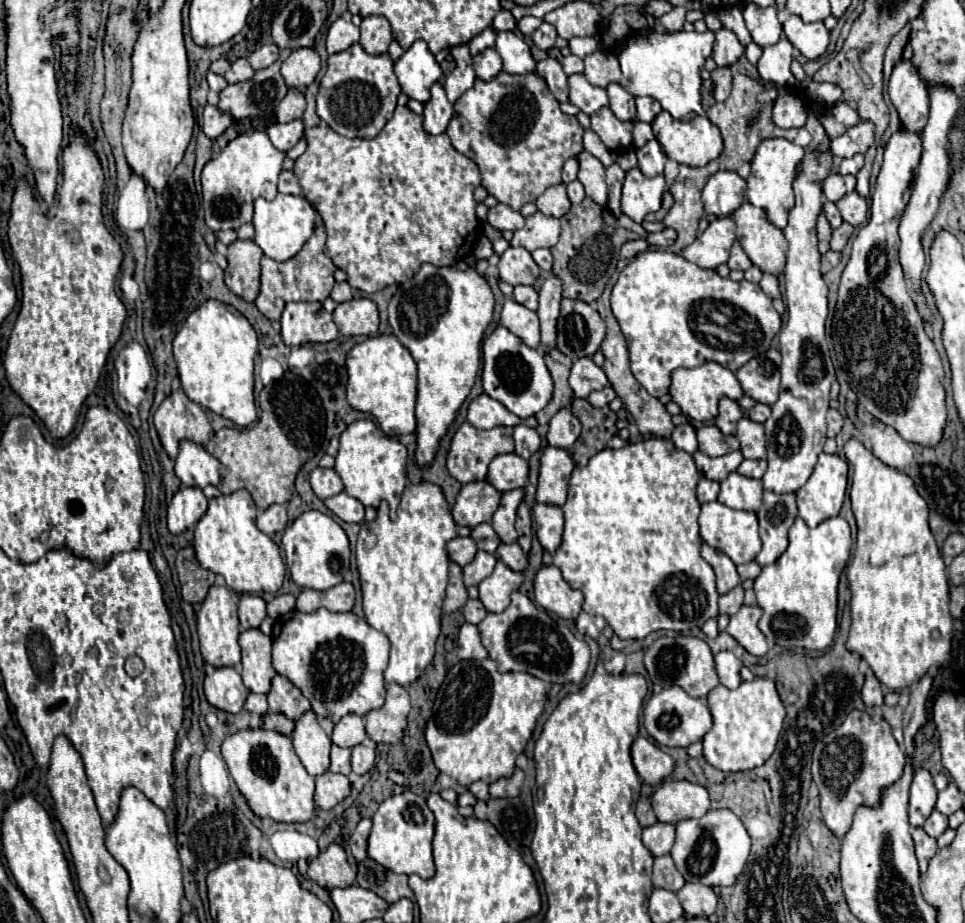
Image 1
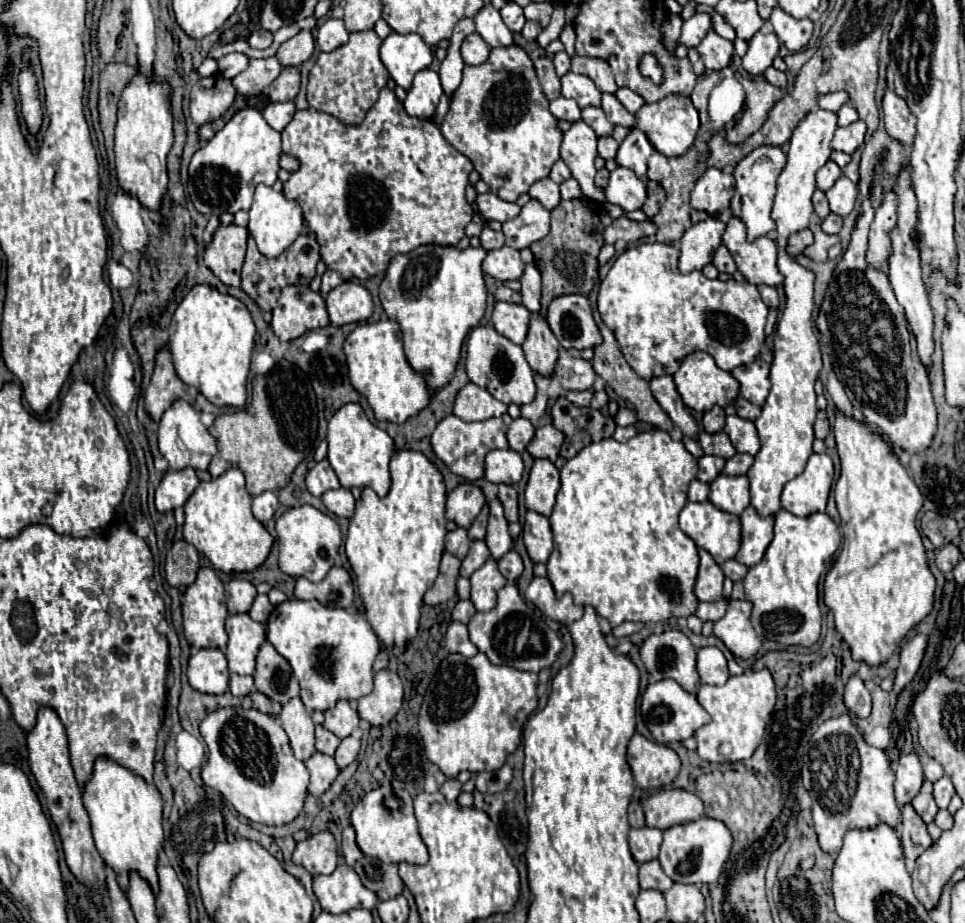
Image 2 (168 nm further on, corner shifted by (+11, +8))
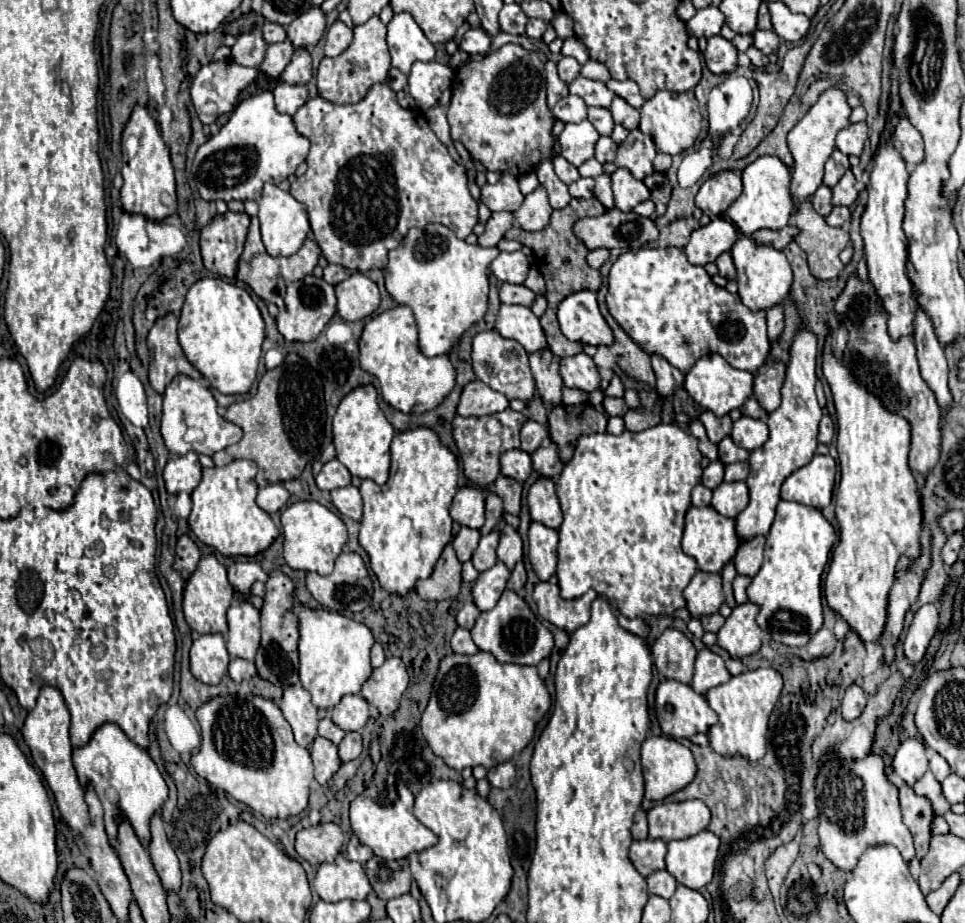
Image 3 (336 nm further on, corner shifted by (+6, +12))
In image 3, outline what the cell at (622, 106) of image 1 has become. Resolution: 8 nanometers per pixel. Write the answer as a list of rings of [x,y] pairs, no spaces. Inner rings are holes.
[[[615,97],[609,109],[611,109],[611,113],[613,113],[615,123],[623,125],[627,131],[631,131],[631,129],[637,129],[637,127],[639,127],[639,111],[637,111],[635,107],[631,107],[625,99]]]

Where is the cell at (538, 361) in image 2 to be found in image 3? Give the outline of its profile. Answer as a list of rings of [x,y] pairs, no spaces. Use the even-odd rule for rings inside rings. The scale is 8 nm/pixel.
[[[545,347],[541,351],[531,353],[529,363],[537,383],[537,391],[543,397],[545,405],[549,407],[559,405],[563,389],[563,379],[559,375],[559,357],[555,357],[549,347]]]

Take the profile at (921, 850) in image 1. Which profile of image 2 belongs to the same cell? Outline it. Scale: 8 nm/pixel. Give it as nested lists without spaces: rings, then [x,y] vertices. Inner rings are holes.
[[[904,805],[902,809],[902,827],[900,827],[900,843],[904,849],[906,869],[908,873],[914,871],[916,859],[932,845],[932,839],[926,831],[926,823],[918,817],[912,805]]]

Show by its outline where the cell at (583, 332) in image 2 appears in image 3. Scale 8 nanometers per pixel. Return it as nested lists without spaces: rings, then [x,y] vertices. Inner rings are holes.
[[[579,291],[565,297],[557,309],[557,321],[569,341],[595,347],[613,343],[613,333],[599,313],[597,295],[593,291]]]

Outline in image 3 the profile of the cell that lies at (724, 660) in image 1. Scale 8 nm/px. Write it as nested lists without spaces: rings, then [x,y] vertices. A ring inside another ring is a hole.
[[[703,649],[697,653],[697,661],[695,661],[695,675],[693,675],[693,681],[691,681],[691,687],[705,695],[711,687],[717,687],[717,685],[723,685],[731,679],[727,667],[725,667],[725,661],[721,655],[713,653],[711,649]]]

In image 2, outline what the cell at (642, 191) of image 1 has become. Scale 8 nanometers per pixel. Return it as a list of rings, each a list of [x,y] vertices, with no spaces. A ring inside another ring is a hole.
[[[616,167],[610,173],[606,199],[614,205],[620,205],[626,211],[640,209],[646,201],[646,185],[634,175],[634,171],[626,167]]]

